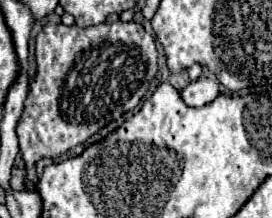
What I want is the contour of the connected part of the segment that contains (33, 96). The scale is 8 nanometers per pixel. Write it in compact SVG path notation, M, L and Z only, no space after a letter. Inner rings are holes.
M136 21L100 23L86 29L48 23L36 37L36 77L16 125L26 167L40 159L62 157L102 127L132 111L148 95L156 73L156 41Z

